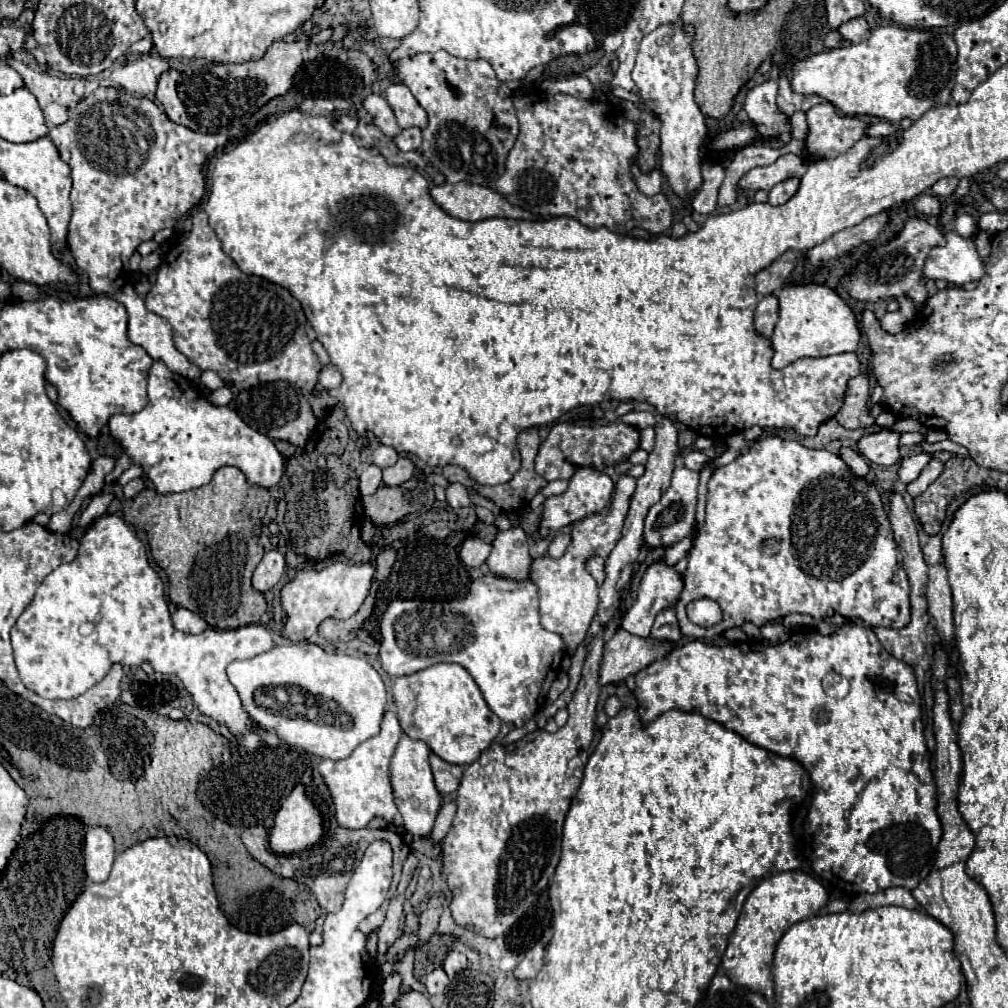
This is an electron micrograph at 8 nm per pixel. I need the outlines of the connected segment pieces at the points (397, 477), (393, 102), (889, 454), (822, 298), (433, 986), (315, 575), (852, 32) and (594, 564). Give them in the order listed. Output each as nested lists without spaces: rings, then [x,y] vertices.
[[[398,458],[394,466],[384,468],[384,484],[386,486],[400,486],[410,480],[414,474],[414,464],[410,458]]]
[[[390,84],[386,88],[386,100],[388,100],[388,104],[392,106],[392,110],[396,114],[396,120],[398,120],[400,128],[410,128],[410,126],[424,128],[428,124],[424,108],[412,96],[408,86],[404,86],[404,84]]]
[[[880,430],[874,434],[866,434],[858,440],[856,450],[864,454],[870,462],[876,464],[896,464],[898,462],[898,432]]]
[[[800,282],[784,286],[778,294],[778,300],[780,300],[780,318],[772,334],[774,368],[784,368],[786,364],[806,356],[818,358],[842,352],[856,352],[860,344],[860,328],[852,308],[844,302],[840,294],[836,294],[824,284]]]
[[[436,968],[436,970],[432,970],[432,972],[428,974],[428,978],[426,978],[426,988],[428,988],[430,994],[442,994],[442,992],[446,990],[448,982],[450,982],[450,980],[448,980],[446,972],[444,972],[442,968]]]
[[[334,562],[322,570],[304,570],[292,582],[282,588],[282,608],[288,614],[284,632],[292,642],[308,640],[316,634],[316,628],[326,618],[346,620],[358,612],[364,598],[368,596],[376,568],[368,564],[344,564]]]
[[[858,16],[858,18],[854,18],[854,20],[848,20],[848,22],[844,22],[840,28],[840,34],[846,38],[846,40],[850,40],[850,42],[862,42],[864,38],[868,38],[868,34],[870,34],[870,28],[868,28],[868,22],[866,22],[866,18],[864,16]]]
[[[592,556],[586,560],[586,570],[594,576],[594,580],[600,584],[604,582],[604,558],[600,556]]]

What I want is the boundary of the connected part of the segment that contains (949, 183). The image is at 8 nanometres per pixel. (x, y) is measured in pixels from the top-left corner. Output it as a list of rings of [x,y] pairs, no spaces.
[[[940,178],[930,190],[936,194],[936,196],[950,196],[958,186],[958,180],[956,178]]]

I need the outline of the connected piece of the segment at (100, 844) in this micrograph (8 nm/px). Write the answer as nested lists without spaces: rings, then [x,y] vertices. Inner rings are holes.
[[[90,828],[84,842],[84,868],[92,882],[104,882],[116,858],[114,838],[106,828]]]

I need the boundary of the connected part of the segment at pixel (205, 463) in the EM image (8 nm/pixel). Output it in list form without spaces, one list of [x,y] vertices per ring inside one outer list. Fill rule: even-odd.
[[[154,362],[150,368],[148,404],[136,414],[112,416],[108,426],[110,426],[110,434],[124,446],[132,462],[144,466],[144,472],[158,488],[158,494],[172,494],[172,492],[186,492],[192,488],[200,488],[208,484],[212,480],[212,474],[222,466],[240,468],[252,486],[260,486],[266,490],[274,488],[284,474],[284,458],[280,456],[280,452],[276,450],[274,442],[268,436],[252,430],[228,406],[214,406],[206,398],[198,396],[184,380],[180,382],[164,366],[164,362]]]

